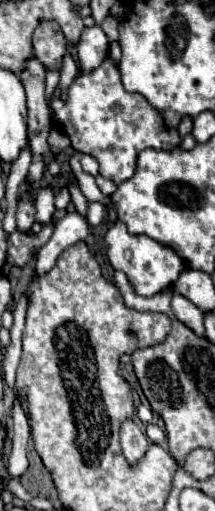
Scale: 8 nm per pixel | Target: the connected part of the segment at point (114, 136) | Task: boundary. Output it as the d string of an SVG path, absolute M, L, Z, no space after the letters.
M111 57L91 73L79 73L67 89L67 99L61 99L61 87L57 87L49 101L49 109L53 111L55 127L61 127L71 139L71 147L95 157L99 173L117 185L133 177L137 155L143 149L171 151L181 143L177 129L167 127L159 111L151 107L143 95L123 89L117 63Z

